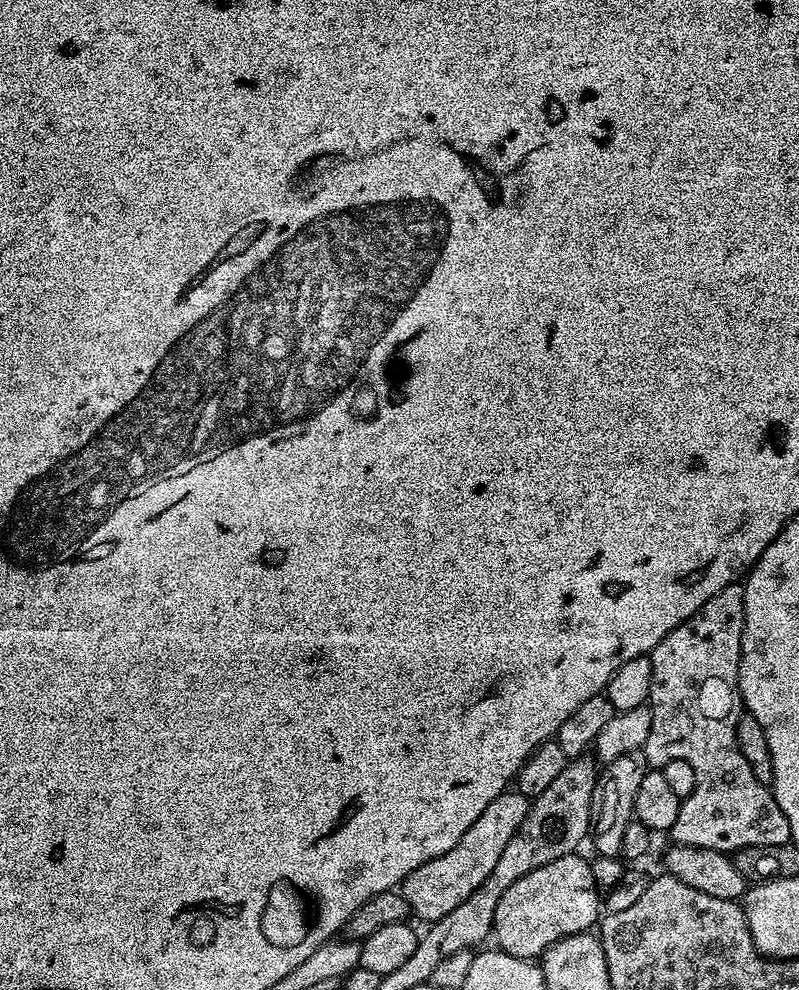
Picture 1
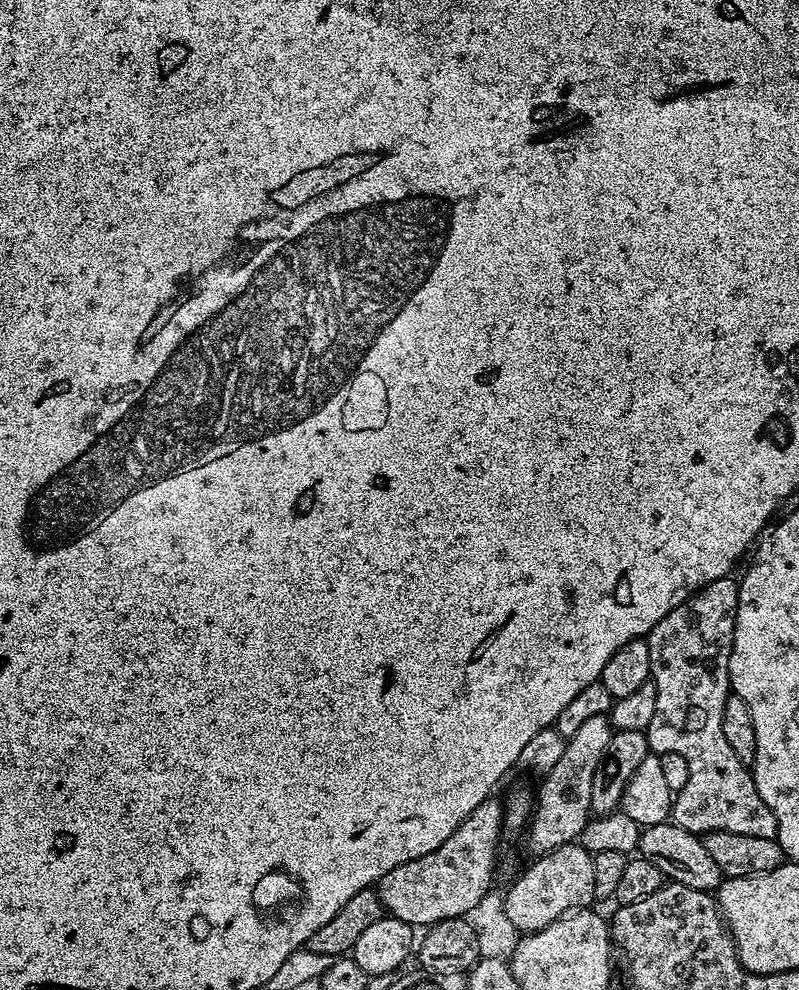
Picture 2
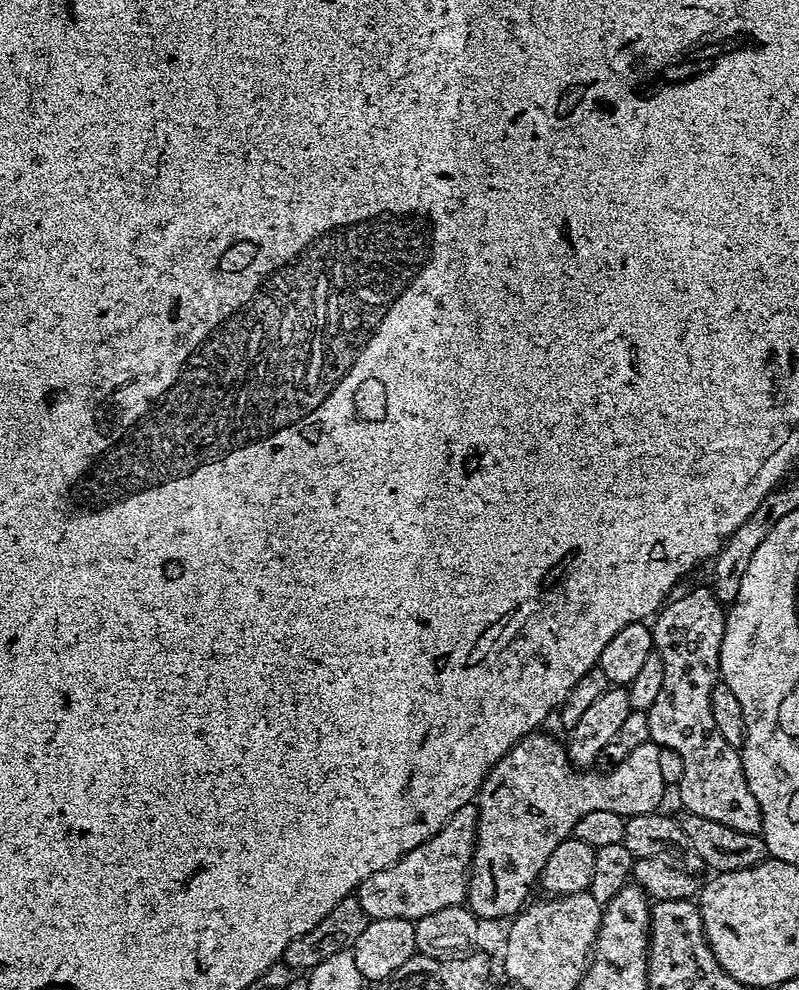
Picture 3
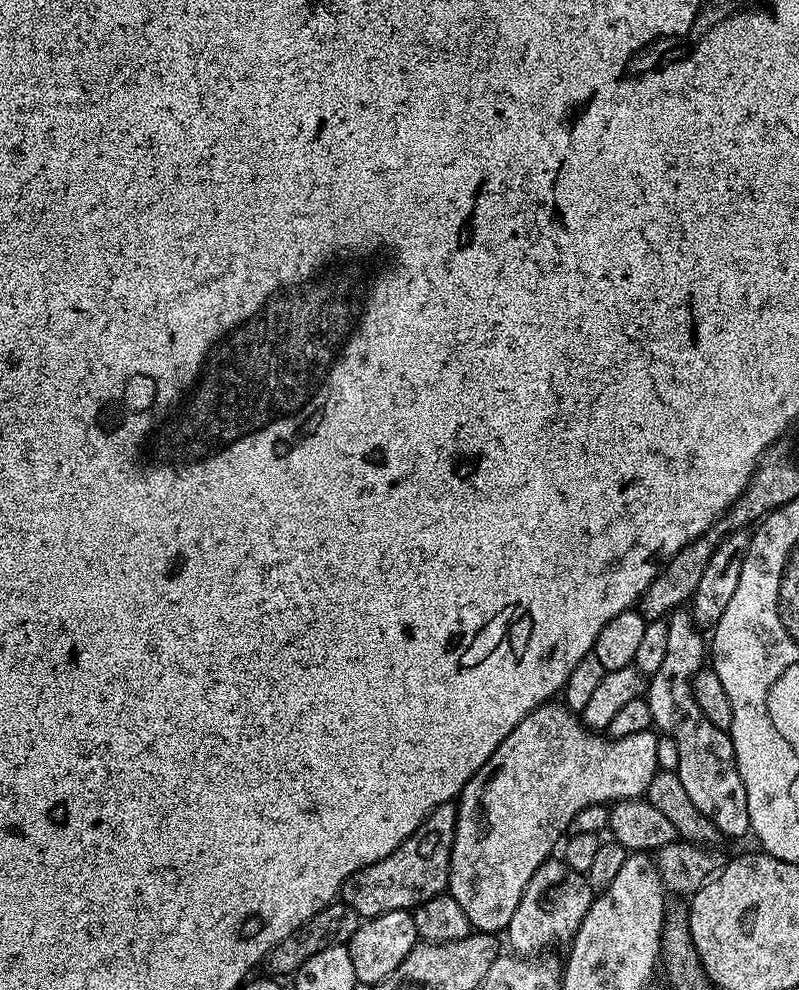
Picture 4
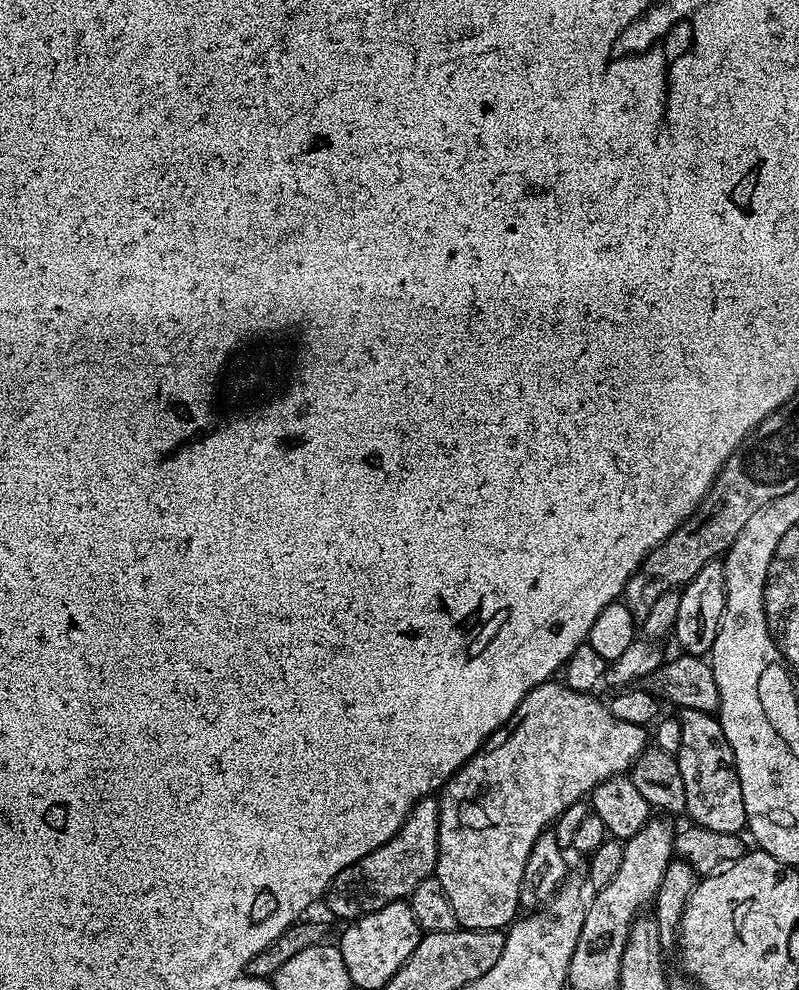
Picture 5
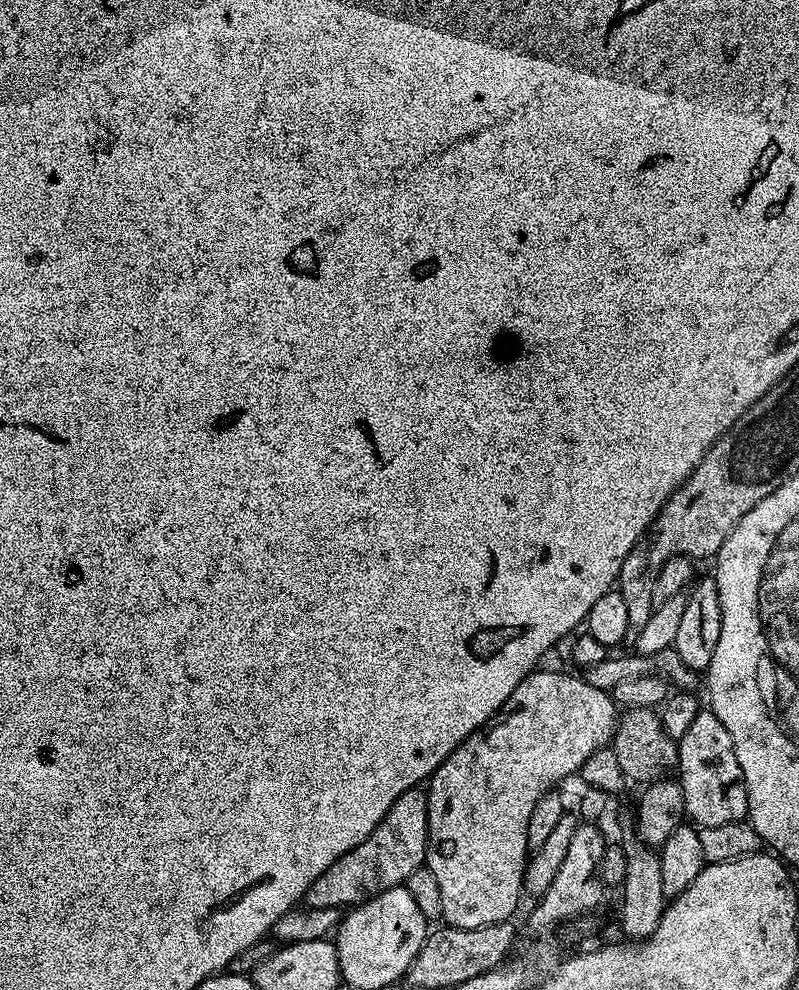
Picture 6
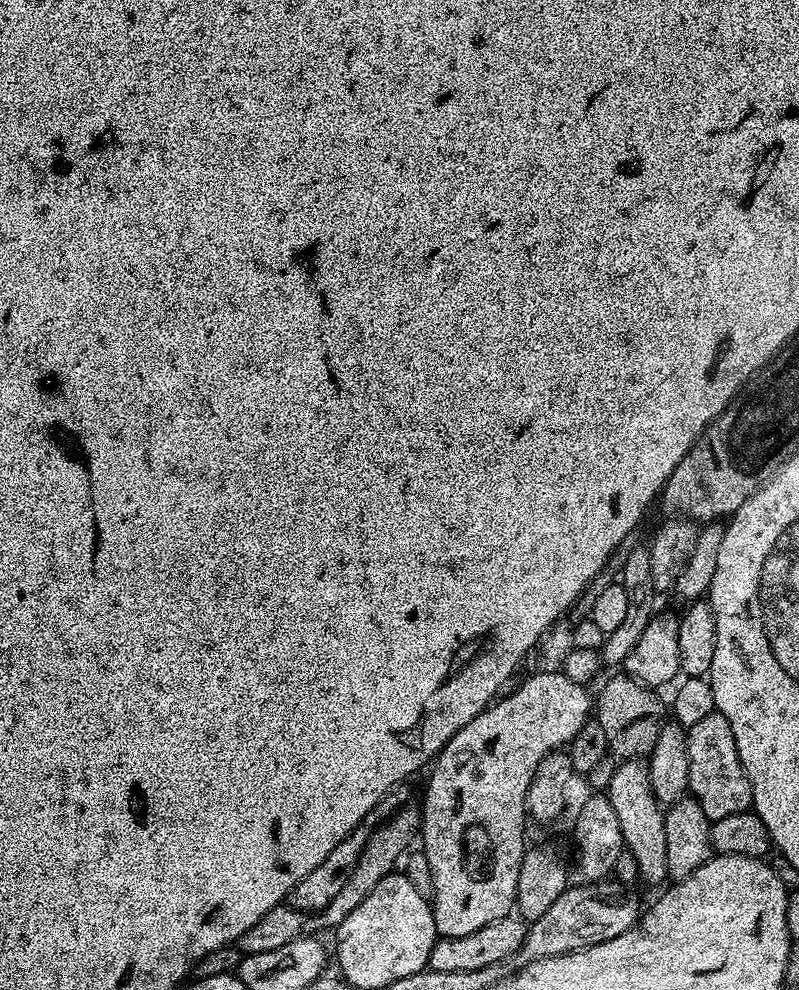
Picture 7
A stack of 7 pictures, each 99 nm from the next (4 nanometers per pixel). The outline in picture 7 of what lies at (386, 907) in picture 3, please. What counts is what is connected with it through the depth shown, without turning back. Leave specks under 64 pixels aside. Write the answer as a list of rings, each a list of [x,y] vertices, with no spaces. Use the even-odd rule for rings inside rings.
[[[407,783],[395,784],[381,798],[378,806],[374,806],[374,810],[370,810],[370,814],[366,814],[364,821],[349,836],[342,838],[342,842],[338,842],[338,846],[334,846],[334,850],[330,850],[330,854],[326,854],[326,859],[319,866],[314,866],[314,870],[310,870],[310,874],[306,874],[306,878],[302,878],[302,882],[298,882],[298,886],[294,886],[290,897],[292,907],[297,908],[300,912],[314,913],[332,901],[334,894],[338,894],[338,890],[342,890],[342,886],[346,886],[346,878],[350,878],[358,858],[366,850],[366,844],[372,831],[390,819],[395,812],[399,812],[402,806],[409,803],[408,787]]]

